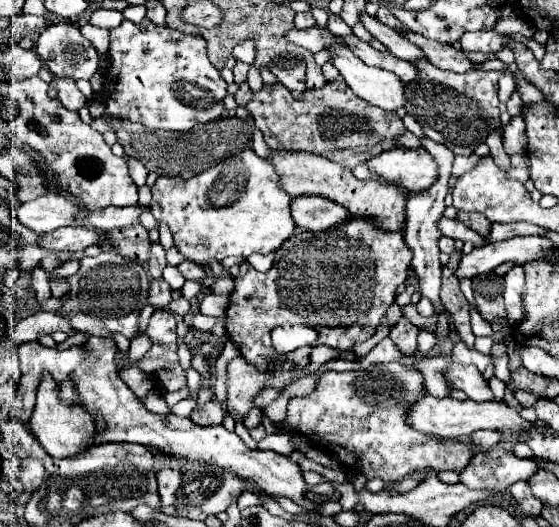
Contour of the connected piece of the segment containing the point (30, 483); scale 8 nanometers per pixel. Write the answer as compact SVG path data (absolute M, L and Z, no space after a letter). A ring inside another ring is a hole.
M23 459L23 469L19 473L21 483L25 485L25 489L29 493L37 491L41 487L41 483L45 481L45 467L41 461L37 459Z

